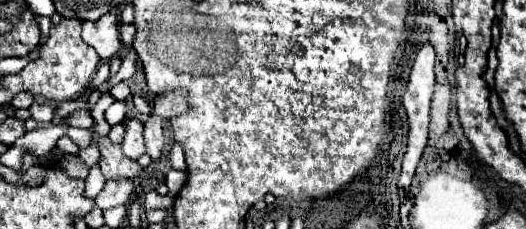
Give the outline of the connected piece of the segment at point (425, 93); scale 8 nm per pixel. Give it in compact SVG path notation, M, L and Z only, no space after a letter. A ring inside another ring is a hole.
M425 44L415 62L413 62L413 74L409 76L409 84L403 96L403 106L407 110L407 117L409 118L409 140L407 140L407 152L403 158L403 172L399 176L399 188L409 190L415 175L415 168L419 164L419 158L427 146L427 128L429 128L429 106L431 106L431 94L433 94L433 84L435 84L435 52L431 44Z

